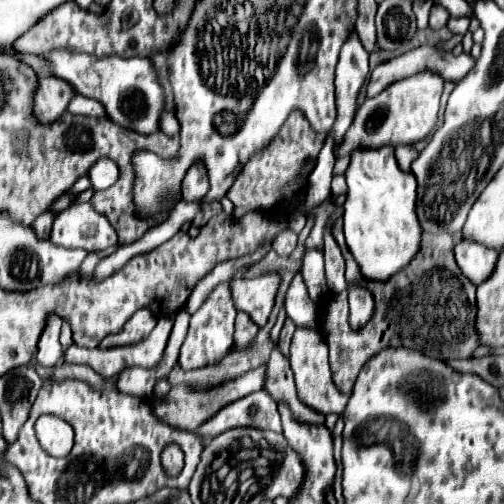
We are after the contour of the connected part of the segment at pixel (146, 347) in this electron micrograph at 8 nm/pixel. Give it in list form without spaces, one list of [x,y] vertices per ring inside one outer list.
[[[174,314],[170,316],[162,316],[158,318],[158,326],[154,328],[154,332],[138,342],[138,344],[130,344],[130,346],[114,346],[114,348],[78,348],[76,344],[70,344],[64,352],[64,362],[76,362],[76,364],[88,364],[92,366],[98,374],[102,374],[104,378],[110,378],[112,374],[118,374],[120,370],[124,368],[134,368],[134,366],[140,366],[140,368],[156,368],[160,362],[162,362],[162,356],[164,356],[164,348],[166,348],[166,342],[168,342],[168,336],[170,336],[170,330],[172,330],[172,324],[174,324]]]

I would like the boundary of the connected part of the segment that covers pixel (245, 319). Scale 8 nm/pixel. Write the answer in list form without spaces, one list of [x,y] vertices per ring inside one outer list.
[[[244,312],[236,314],[236,332],[234,332],[234,350],[242,350],[258,332],[258,326]]]

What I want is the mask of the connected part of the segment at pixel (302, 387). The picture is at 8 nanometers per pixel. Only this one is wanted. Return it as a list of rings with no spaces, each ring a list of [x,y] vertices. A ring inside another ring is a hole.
[[[296,328],[292,344],[290,344],[290,362],[292,362],[294,378],[298,384],[298,396],[302,396],[302,400],[306,400],[306,404],[310,404],[312,408],[318,408],[318,412],[342,414],[350,394],[338,392],[332,382],[330,368],[328,368],[328,346],[324,336],[310,328]]]

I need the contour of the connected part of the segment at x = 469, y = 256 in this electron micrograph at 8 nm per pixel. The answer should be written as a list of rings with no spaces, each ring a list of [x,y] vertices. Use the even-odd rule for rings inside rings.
[[[456,240],[454,256],[468,280],[472,280],[476,286],[482,284],[492,272],[498,262],[498,252],[492,248],[484,248],[480,244],[468,242],[468,240]]]

